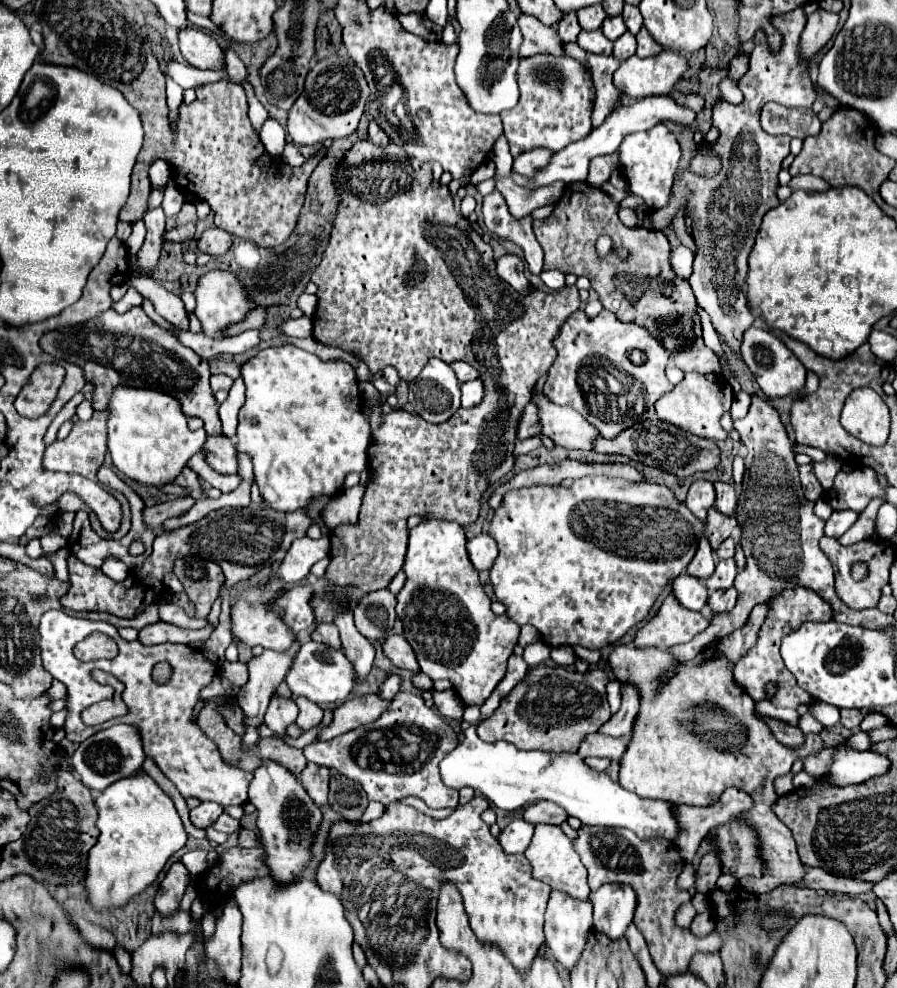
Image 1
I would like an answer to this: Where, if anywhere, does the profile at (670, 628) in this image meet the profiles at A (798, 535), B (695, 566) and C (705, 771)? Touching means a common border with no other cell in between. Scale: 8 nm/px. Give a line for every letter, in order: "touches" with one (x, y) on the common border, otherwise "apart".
A: touches (694, 636)
B: apart
C: touches (649, 646)

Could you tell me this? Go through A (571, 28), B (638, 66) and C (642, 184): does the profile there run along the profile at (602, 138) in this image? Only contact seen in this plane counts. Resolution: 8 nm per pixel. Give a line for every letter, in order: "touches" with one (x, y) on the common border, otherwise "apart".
A: apart
B: touches (648, 96)
C: touches (636, 132)

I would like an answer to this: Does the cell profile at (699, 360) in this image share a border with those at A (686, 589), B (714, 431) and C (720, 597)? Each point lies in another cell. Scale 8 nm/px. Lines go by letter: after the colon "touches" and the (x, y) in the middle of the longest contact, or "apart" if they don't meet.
A: apart
B: touches (702, 373)
C: apart

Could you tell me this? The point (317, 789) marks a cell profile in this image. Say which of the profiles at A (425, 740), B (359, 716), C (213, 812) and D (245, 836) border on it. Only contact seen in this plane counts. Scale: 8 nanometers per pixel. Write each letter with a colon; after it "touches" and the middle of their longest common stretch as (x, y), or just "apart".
A: touches (320, 764)
B: apart
C: apart
D: apart

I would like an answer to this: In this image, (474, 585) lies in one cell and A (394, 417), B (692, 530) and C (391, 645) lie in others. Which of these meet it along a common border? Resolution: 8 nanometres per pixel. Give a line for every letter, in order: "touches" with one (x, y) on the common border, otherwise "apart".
A: touches (447, 520)
B: touches (512, 619)
C: touches (413, 651)

